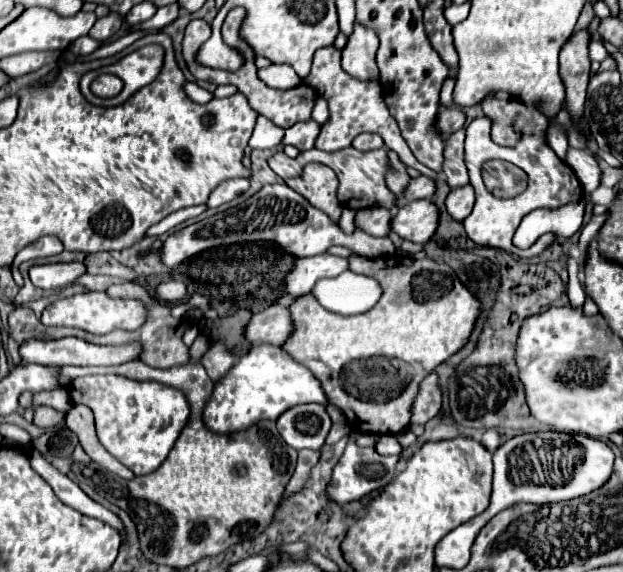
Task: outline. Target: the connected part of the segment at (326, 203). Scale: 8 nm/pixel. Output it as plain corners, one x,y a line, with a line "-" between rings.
308,164
300,176
288,178
286,184
292,190
298,190
306,200
310,200
310,204
324,210
332,220
338,222
342,212
342,204
336,198
338,178
328,166

